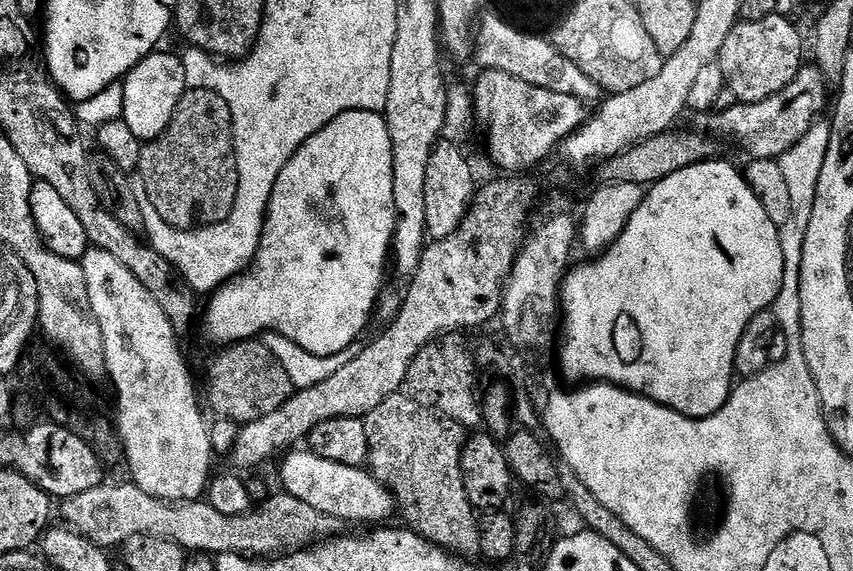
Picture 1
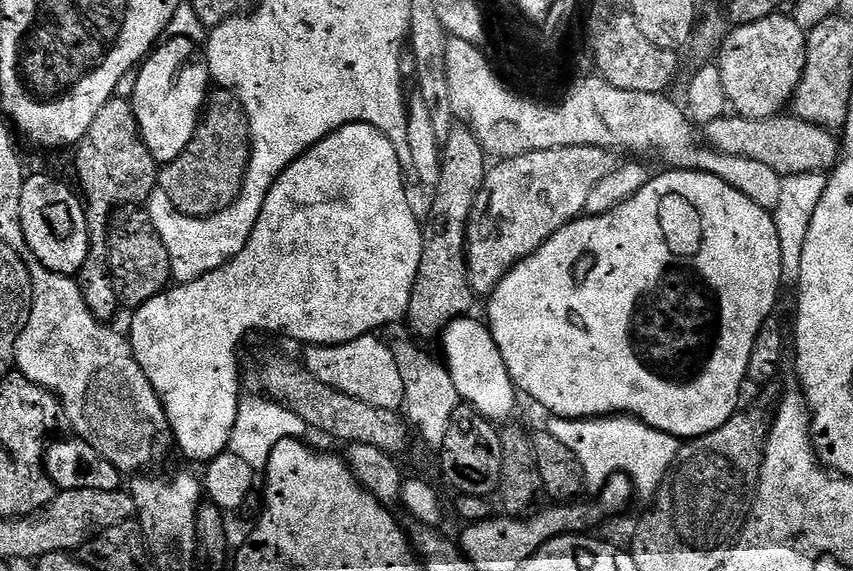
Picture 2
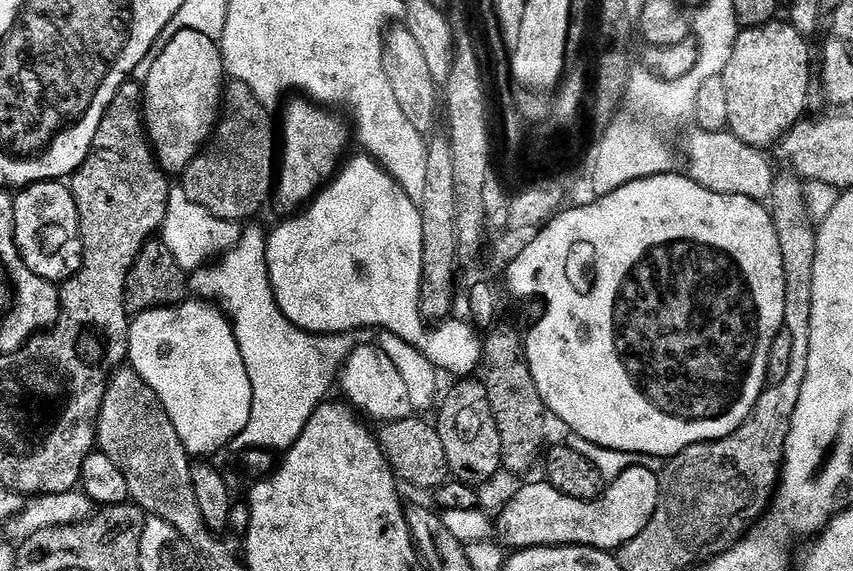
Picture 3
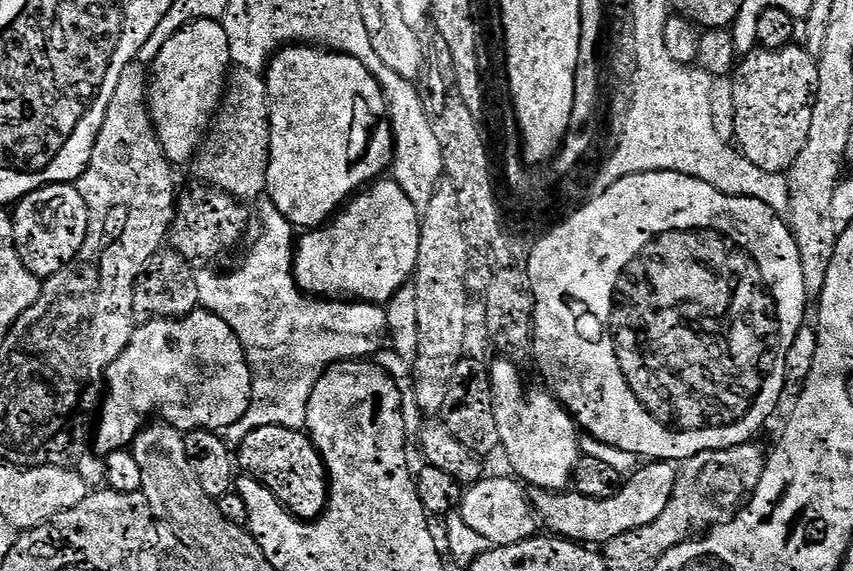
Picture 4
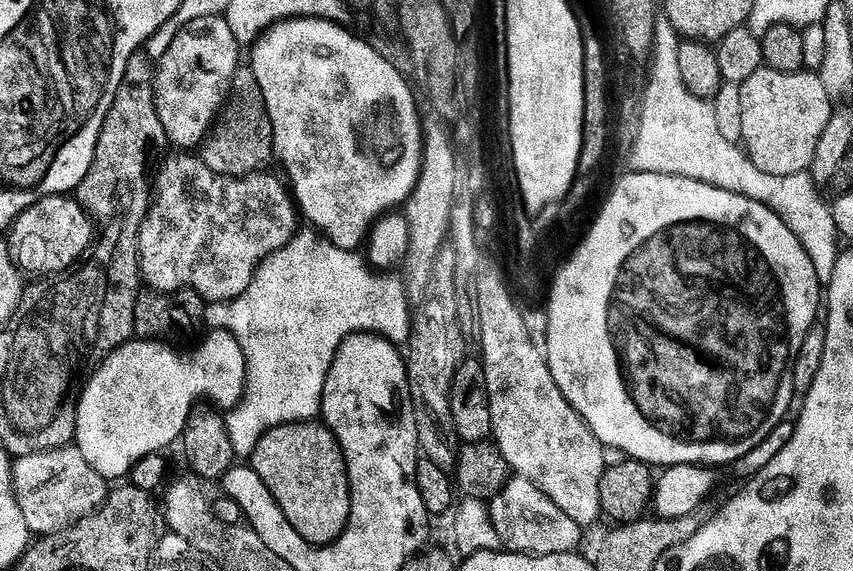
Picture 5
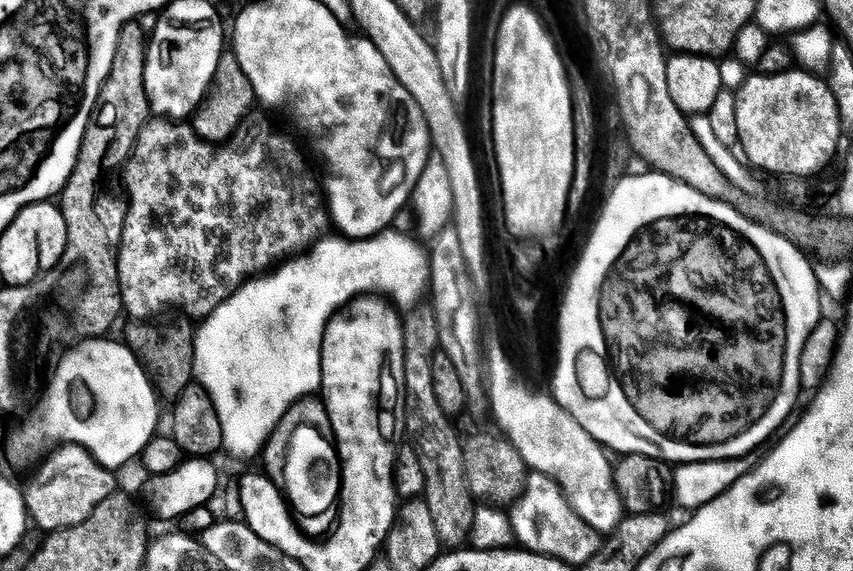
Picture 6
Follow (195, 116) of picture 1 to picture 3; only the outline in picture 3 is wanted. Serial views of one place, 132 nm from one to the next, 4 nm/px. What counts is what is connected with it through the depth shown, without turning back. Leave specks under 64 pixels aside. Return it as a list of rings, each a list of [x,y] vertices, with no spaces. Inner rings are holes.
[[[235,82],[227,85],[223,93],[222,101],[230,111],[222,116],[215,125],[214,131],[206,147],[190,162],[190,166],[182,173],[182,186],[186,190],[186,198],[190,198],[192,204],[202,206],[210,214],[214,214],[223,220],[235,220],[244,222],[247,216],[252,216],[268,200],[268,194],[274,190],[274,161],[278,156],[278,140],[272,137],[272,120],[261,110],[259,98],[245,88],[244,85]]]

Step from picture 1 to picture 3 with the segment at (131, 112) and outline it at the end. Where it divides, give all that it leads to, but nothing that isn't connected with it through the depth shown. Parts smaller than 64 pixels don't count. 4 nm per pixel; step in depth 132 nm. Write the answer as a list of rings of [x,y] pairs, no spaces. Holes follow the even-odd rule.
[[[186,29],[178,33],[159,55],[148,80],[142,84],[142,115],[143,123],[152,127],[152,136],[155,137],[160,153],[158,162],[164,167],[164,171],[169,174],[183,173],[192,159],[207,145],[218,120],[218,116],[212,113],[212,96],[219,97],[225,88],[226,73],[224,60],[220,57],[220,45],[206,34]]]

